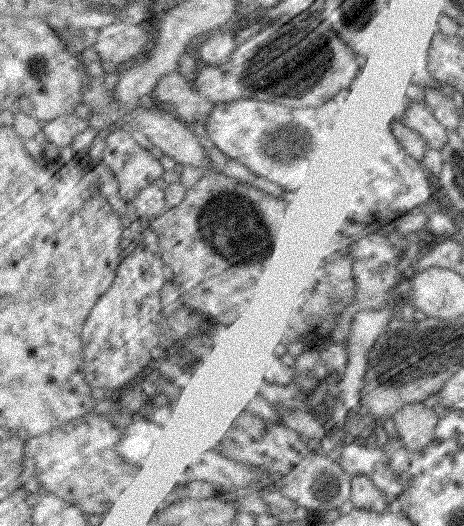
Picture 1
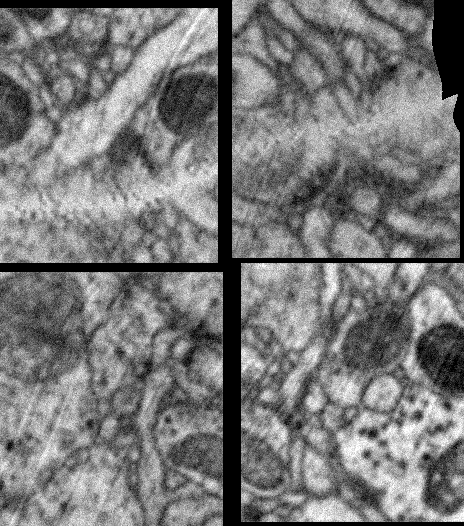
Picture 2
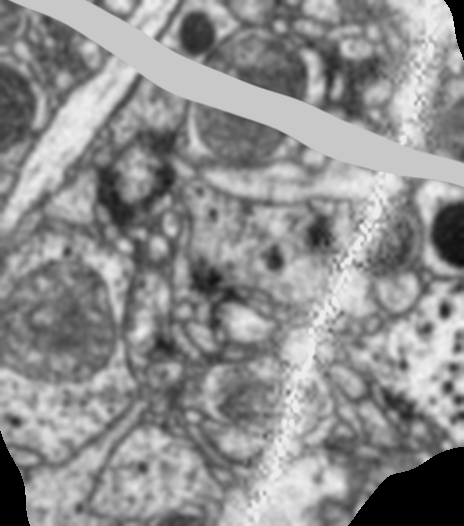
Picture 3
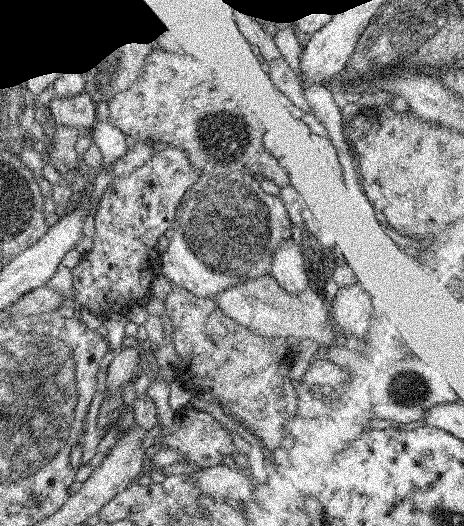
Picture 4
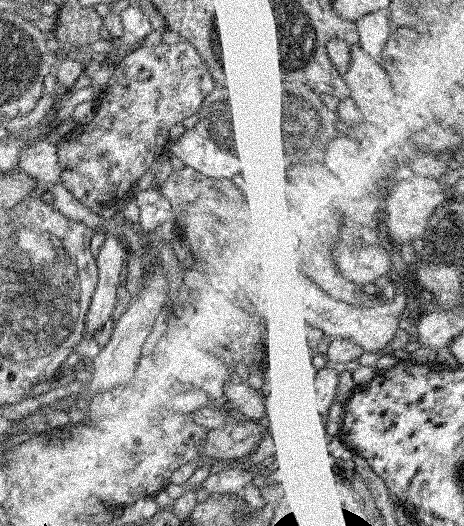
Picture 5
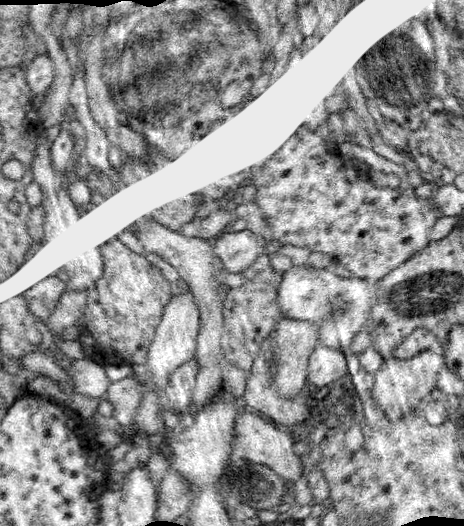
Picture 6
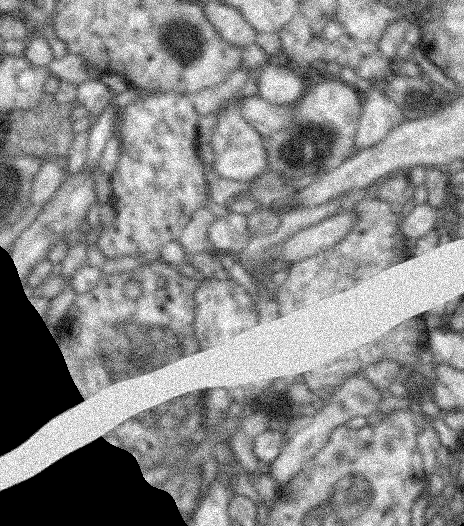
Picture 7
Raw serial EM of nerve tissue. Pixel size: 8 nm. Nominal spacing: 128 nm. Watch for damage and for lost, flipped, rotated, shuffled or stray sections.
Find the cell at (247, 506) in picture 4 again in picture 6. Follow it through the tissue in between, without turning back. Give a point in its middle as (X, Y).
(71, 307)

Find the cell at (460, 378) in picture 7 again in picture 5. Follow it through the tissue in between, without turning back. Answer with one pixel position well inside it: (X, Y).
(235, 442)

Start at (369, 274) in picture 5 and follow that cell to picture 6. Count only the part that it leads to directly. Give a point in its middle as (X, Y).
(192, 258)

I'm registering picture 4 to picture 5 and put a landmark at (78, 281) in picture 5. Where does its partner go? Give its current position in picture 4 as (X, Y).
(79, 393)

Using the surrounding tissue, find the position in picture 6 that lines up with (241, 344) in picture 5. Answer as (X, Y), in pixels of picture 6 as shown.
(123, 323)

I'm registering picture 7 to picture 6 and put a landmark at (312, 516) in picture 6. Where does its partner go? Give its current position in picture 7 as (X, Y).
(409, 29)

